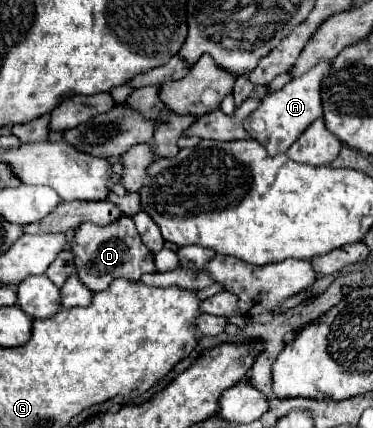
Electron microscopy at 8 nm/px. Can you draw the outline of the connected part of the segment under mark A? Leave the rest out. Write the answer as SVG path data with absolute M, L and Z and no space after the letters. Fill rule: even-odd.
M320 61L314 65L308 73L294 77L286 87L280 91L274 91L262 99L258 109L246 119L244 129L256 139L258 143L266 145L268 153L286 153L288 147L300 137L300 133L314 123L318 117L322 117L322 97L320 97L320 85L324 75L330 71L332 61Z

